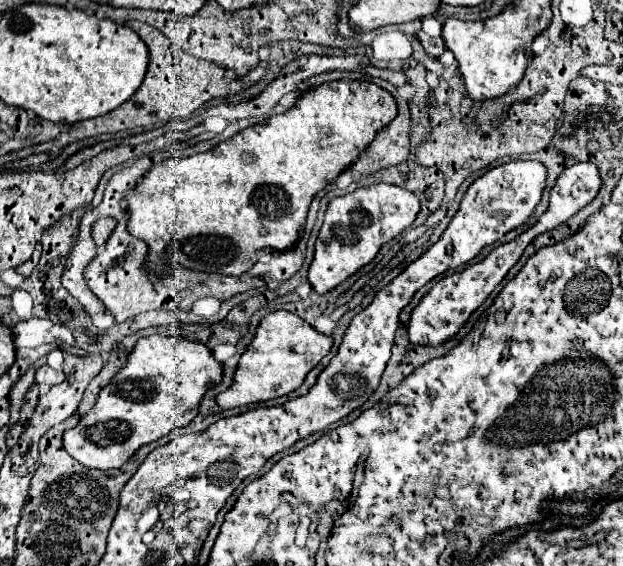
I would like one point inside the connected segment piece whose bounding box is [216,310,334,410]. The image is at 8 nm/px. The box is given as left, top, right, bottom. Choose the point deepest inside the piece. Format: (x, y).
(285, 348)

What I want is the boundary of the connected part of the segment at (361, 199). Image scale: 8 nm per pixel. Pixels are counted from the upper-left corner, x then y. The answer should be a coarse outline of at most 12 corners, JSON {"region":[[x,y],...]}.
{"region":[[392,184],[332,198],[308,272],[326,294],[412,226]]}

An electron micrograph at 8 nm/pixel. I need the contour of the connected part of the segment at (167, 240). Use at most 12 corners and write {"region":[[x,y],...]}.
{"region":[[310,88],[128,198],[148,268],[294,248],[396,100]]}

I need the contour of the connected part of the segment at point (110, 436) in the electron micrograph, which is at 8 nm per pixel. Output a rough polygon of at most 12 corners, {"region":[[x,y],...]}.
{"region":[[140,338],[64,434],[86,468],[120,468],[188,426],[222,364],[200,342]]}

